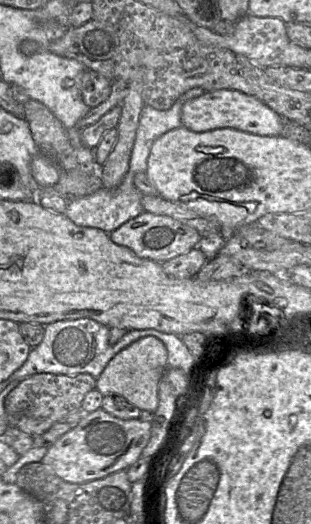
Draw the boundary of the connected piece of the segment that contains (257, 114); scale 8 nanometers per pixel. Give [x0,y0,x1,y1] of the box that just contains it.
[181,89,284,136]

